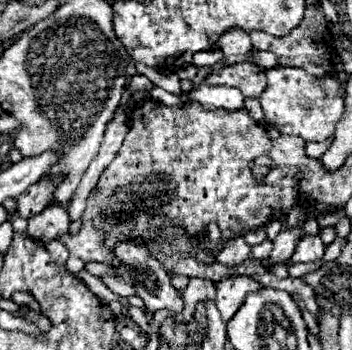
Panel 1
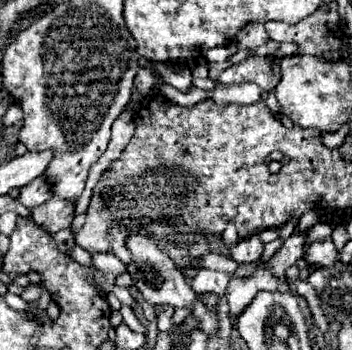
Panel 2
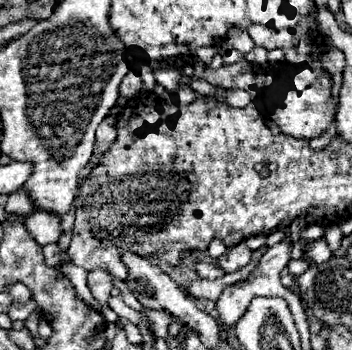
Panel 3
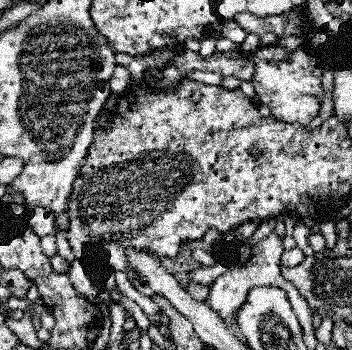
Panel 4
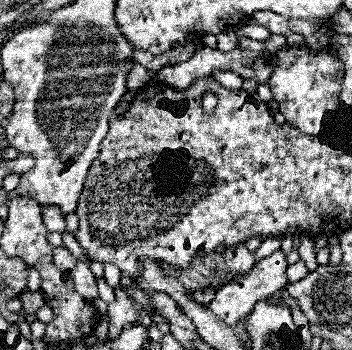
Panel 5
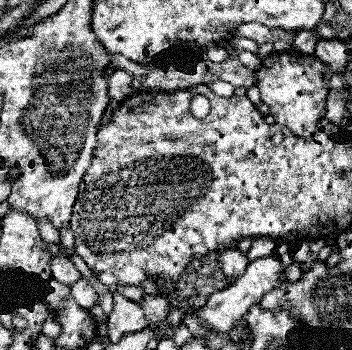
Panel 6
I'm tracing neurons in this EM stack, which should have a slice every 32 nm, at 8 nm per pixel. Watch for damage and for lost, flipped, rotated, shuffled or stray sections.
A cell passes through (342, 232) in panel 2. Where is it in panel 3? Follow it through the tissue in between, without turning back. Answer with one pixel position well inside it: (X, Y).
(334, 235)

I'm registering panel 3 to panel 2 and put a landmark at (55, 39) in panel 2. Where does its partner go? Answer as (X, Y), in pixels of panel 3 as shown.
(34, 57)

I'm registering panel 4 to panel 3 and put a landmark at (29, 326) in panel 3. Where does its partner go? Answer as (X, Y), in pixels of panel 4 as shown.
(31, 316)

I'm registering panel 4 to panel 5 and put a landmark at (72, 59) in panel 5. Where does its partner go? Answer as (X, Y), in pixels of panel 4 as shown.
(47, 64)

